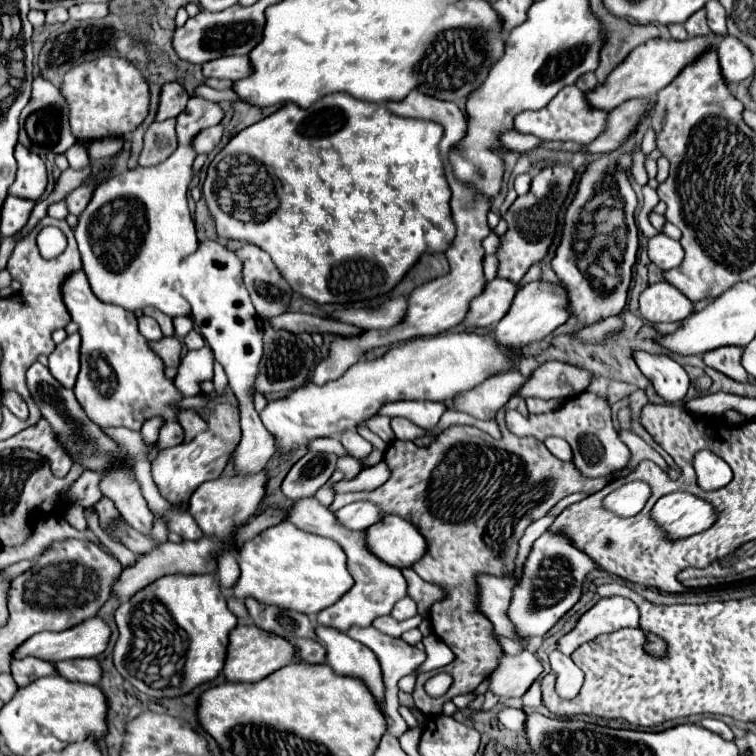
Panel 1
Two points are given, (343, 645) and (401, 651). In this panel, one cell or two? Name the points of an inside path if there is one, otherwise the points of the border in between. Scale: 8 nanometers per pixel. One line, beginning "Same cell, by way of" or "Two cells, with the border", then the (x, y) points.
Two cells, with the border (347, 633), (347, 636), (364, 644), (375, 653), (382, 670), (386, 690)

